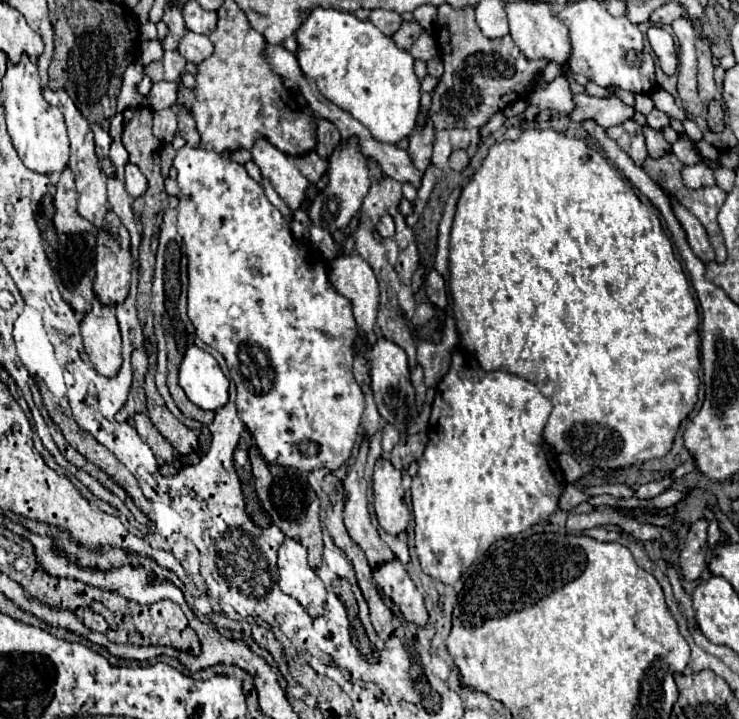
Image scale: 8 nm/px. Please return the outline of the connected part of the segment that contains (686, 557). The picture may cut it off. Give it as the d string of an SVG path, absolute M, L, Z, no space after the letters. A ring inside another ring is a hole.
M706 519L694 521L688 531L686 545L680 551L680 567L682 567L686 581L696 581L706 569L706 551L708 551L706 529L708 529Z

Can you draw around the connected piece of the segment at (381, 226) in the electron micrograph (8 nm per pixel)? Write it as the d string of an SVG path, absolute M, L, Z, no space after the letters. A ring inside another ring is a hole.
M382 215L380 217L380 221L378 221L378 225L376 225L376 231L384 237L384 239L388 239L388 237L394 237L394 219L392 219L392 215Z

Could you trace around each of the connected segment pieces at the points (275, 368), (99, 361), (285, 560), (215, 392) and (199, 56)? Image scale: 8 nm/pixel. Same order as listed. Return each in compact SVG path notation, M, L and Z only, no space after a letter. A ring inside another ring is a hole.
M182 147L176 153L174 167L178 169L178 233L184 239L186 253L188 253L188 317L196 327L198 339L202 339L206 345L220 351L228 363L228 371L232 375L232 381L236 383L238 397L236 397L236 409L238 417L246 423L252 437L256 439L256 445L262 453L262 457L268 463L278 463L286 467L296 467L304 471L314 469L338 469L342 463L350 459L352 447L358 437L360 417L364 411L364 395L360 391L360 385L356 383L352 375L352 361L354 361L354 341L358 337L358 325L352 317L352 303L350 299L336 293L336 289L328 281L328 265L324 259L320 259L320 265L312 263L306 249L292 237L292 231L288 227L288 221L284 215L266 199L264 189L260 183L256 183L242 165L226 159L224 155L216 151L204 151L200 147Z
M96 297L92 309L84 315L80 329L86 353L94 369L104 377L114 377L122 365L120 331L114 307L102 305Z
M284 539L278 549L278 573L280 573L280 589L294 597L312 617L320 617L324 613L326 589L318 575L310 569L306 561L306 549L294 541Z
M190 345L180 365L180 387L188 399L206 411L216 411L228 401L228 379L218 361L204 349Z
M188 31L182 41L180 41L180 47L178 47L180 55L190 61L190 63L202 63L204 59L208 59L208 55L212 55L214 51L214 45L212 41L206 37L206 35L198 35L198 33L192 33Z

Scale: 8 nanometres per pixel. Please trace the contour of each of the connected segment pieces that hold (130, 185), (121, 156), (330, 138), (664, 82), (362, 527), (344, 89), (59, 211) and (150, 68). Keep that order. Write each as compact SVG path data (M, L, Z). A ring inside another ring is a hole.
M128 163L126 165L126 191L132 195L132 197L140 197L140 195L144 195L146 193L146 187L148 187L148 183L146 183L146 177L140 173L140 169L136 167L136 165L132 165L132 163Z
M120 139L112 141L108 157L112 159L112 163L116 165L116 169L118 169L118 171L122 171L122 169L124 169L124 165L128 163L128 153L126 153L126 149L124 149L124 145L122 145L122 141L120 141Z
M320 119L318 121L318 145L316 145L316 153L322 159L328 159L338 143L340 143L340 133L338 133L336 125L332 121L328 121L328 119Z
M660 67L656 69L656 85L658 85L660 89L668 91L670 95L674 95L674 97L676 97L676 101L678 101L678 93L676 93L676 79L674 79L674 77L668 77L668 75L664 75Z
M368 439L360 443L360 453L356 463L348 471L344 479L344 525L350 537L364 549L370 567L376 567L384 561L392 561L394 553L390 547L380 539L376 527L370 523L368 513L368 499L366 499L366 479L364 479L364 463L368 455Z
M316 7L298 27L296 41L296 57L302 71L316 81L318 91L326 99L330 99L340 109L348 111L354 119L358 119L362 125L366 125L374 139L396 145L400 139L408 137L414 131L420 113L420 81L414 73L414 59L408 51L398 49L390 37L382 35L378 27L374 27L370 21L356 19L352 13Z
M66 167L60 173L60 179L56 183L56 195L54 195L54 226L60 233L82 233L82 231L92 231L94 225L86 221L84 217L78 215L76 211L78 205L78 193L74 187L74 175Z
M154 61L154 63L146 65L146 67L144 67L144 71L146 71L146 75L150 75L152 83L156 83L156 81L162 81L162 79L164 79L164 67L162 67L162 61Z

